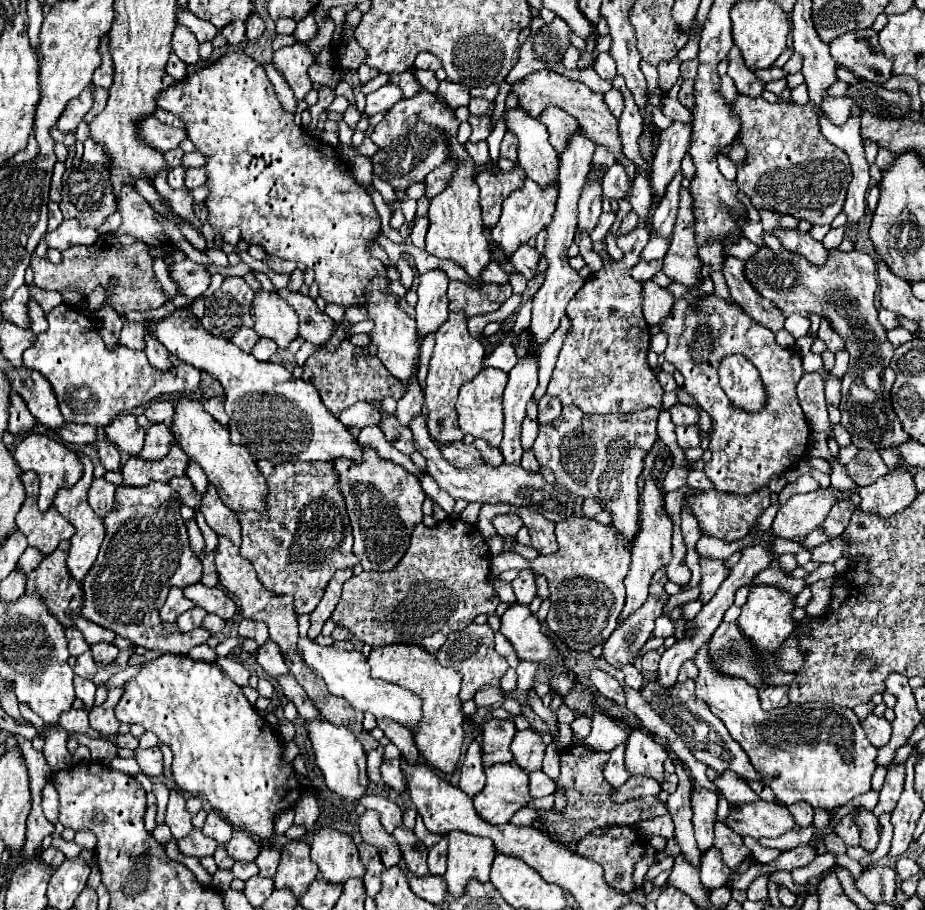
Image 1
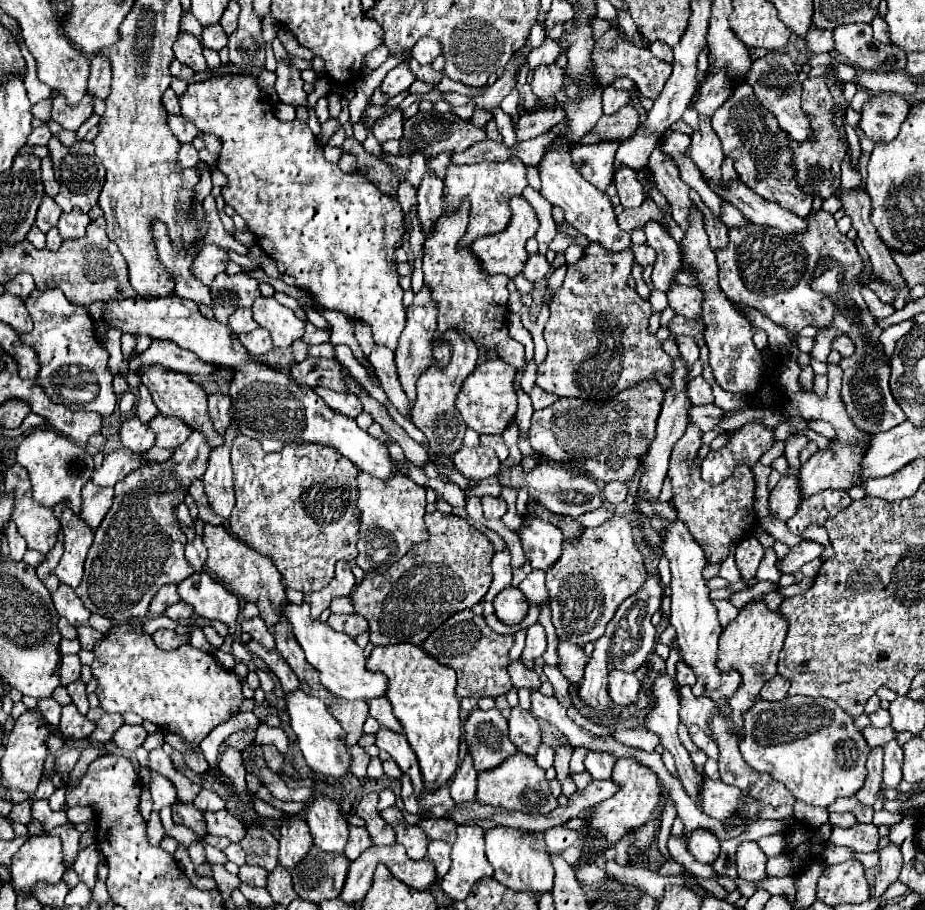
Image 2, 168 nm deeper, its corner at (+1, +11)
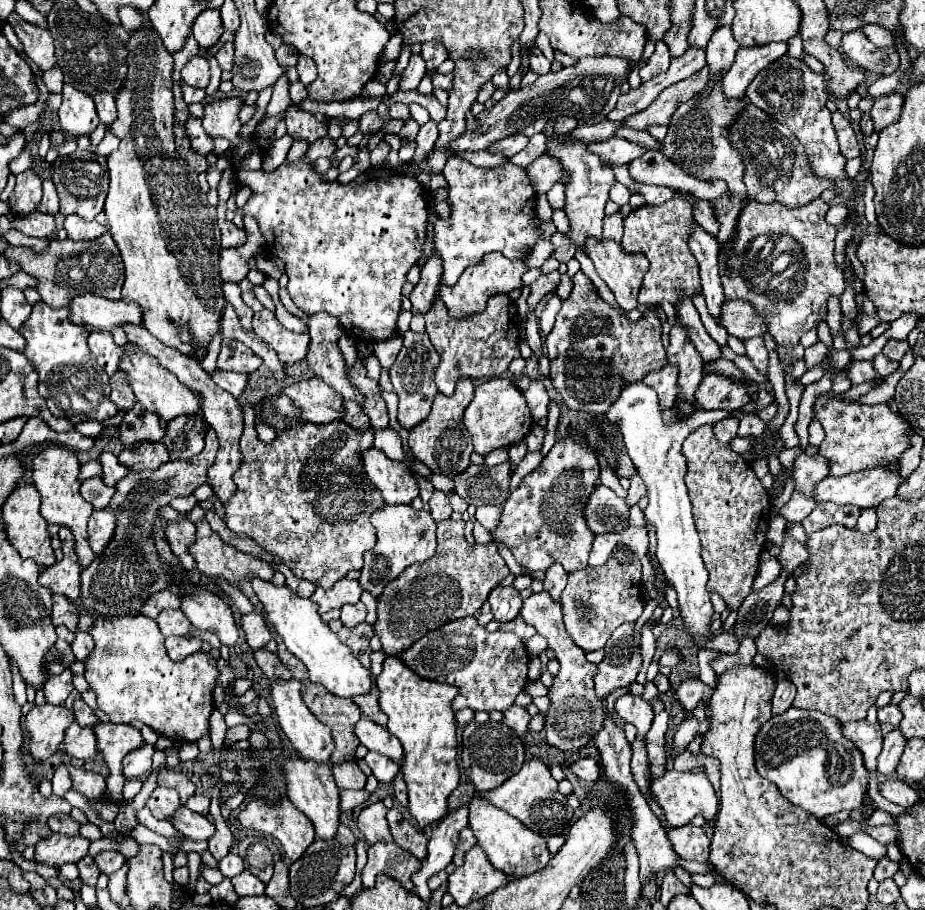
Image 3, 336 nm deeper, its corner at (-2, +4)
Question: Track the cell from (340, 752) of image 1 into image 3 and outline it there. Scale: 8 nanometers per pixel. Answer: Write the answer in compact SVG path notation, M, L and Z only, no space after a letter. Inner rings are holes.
M272 680L272 706L274 712L278 716L278 722L284 730L284 734L288 736L288 740L292 742L292 746L298 750L298 754L306 760L314 760L318 764L330 764L332 758L332 748L334 748L334 740L332 740L332 730L322 724L320 720L316 720L316 716L312 716L312 712L308 710L308 706L304 704L302 696L300 696L300 682L298 680Z

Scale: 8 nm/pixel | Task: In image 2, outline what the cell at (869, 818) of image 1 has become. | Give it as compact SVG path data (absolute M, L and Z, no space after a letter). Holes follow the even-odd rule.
M857 823L857 825L853 825L853 829L833 826L830 841L835 845L859 851L859 853L873 853L873 851L877 851L879 835L877 835L877 827L873 823L867 823L867 825Z

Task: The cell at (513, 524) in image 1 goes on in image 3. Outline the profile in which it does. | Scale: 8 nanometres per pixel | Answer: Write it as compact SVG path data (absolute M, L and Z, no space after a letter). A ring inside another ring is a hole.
M488 504L488 506L480 506L476 510L476 520L492 532L492 528L496 528L496 524L500 524L500 506Z

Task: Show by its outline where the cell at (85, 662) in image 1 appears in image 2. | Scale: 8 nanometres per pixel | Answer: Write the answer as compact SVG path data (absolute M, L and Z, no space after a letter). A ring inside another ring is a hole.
M65 655L61 657L61 665L59 665L59 677L61 677L61 687L67 687L69 683L77 681L81 673L81 663L77 655Z

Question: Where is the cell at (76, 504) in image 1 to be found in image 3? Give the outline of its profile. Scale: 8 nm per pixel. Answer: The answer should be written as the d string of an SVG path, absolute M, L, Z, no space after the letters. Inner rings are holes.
M60 526L60 540L64 550L64 560L60 564L50 566L46 572L40 574L40 586L50 588L54 594L64 594L70 600L80 596L80 560L74 550L74 536L68 528Z

